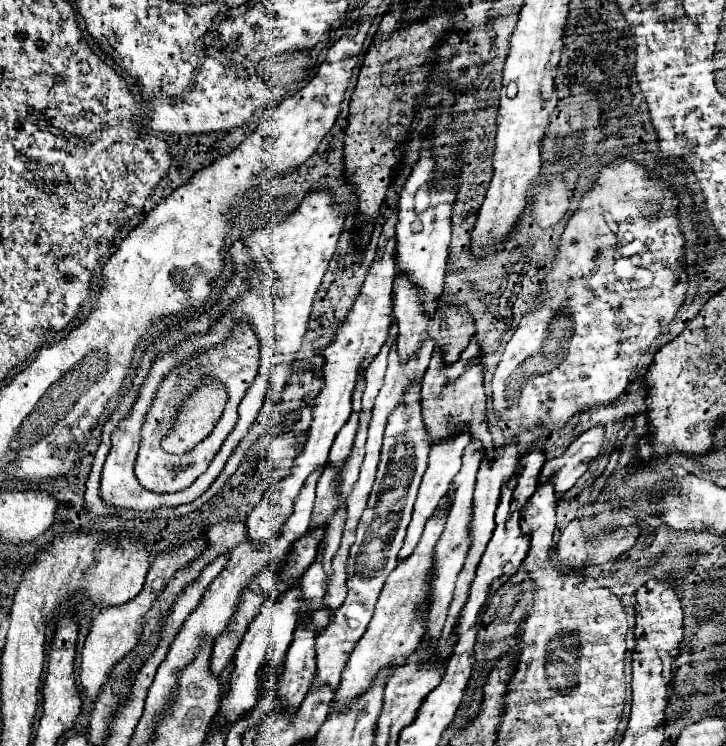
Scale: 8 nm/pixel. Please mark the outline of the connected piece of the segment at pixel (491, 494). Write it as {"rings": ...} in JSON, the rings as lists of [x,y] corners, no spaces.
{"rings":[[[511,441],[509,449],[505,451],[505,455],[497,457],[493,463],[481,463],[479,467],[479,475],[477,475],[477,487],[475,487],[475,497],[473,497],[473,519],[471,519],[471,527],[469,527],[469,537],[471,537],[471,547],[467,551],[467,559],[465,559],[465,565],[461,569],[461,573],[457,575],[457,585],[455,585],[455,595],[453,595],[453,601],[451,601],[451,607],[448,609],[446,621],[441,631],[441,635],[438,639],[436,650],[440,654],[450,654],[452,651],[453,643],[455,643],[455,635],[453,635],[453,629],[456,625],[459,617],[459,611],[463,609],[463,603],[467,601],[467,595],[469,595],[469,585],[473,581],[473,573],[481,561],[481,555],[491,539],[491,531],[495,529],[495,507],[499,507],[499,493],[501,489],[507,485],[509,477],[515,473],[515,467],[519,463],[519,453],[515,449],[515,441]]]}

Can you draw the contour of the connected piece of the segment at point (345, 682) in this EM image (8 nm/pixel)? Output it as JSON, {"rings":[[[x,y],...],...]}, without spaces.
{"rings":[[[443,511],[433,515],[427,521],[421,541],[415,547],[415,551],[407,559],[401,559],[399,565],[387,577],[383,591],[379,595],[379,601],[375,605],[371,623],[367,625],[367,631],[359,639],[359,643],[357,643],[355,651],[351,653],[351,659],[343,671],[341,687],[331,701],[331,709],[341,709],[341,707],[355,703],[355,699],[359,699],[359,695],[363,695],[363,691],[367,691],[367,687],[371,687],[371,683],[375,683],[375,679],[379,677],[379,671],[383,671],[383,669],[395,671],[395,667],[401,667],[407,661],[407,655],[411,655],[411,651],[415,651],[415,647],[419,645],[419,639],[423,637],[425,629],[423,629],[423,623],[419,621],[419,615],[415,615],[415,611],[427,603],[427,589],[429,589],[427,575],[431,573],[433,549],[435,549],[439,535],[443,533],[445,519],[447,519],[447,515]]]}

